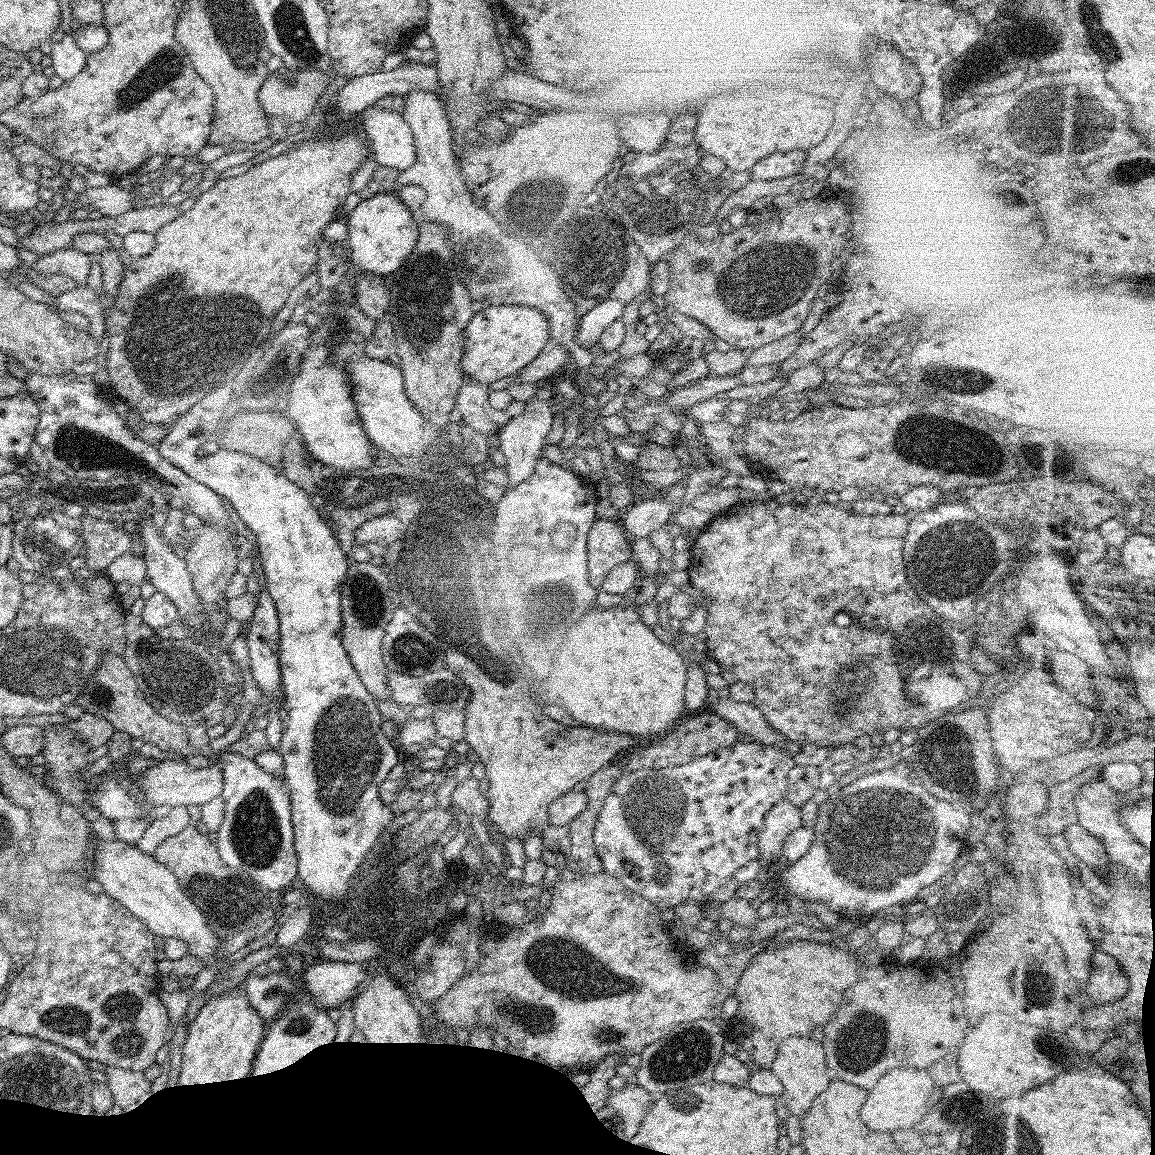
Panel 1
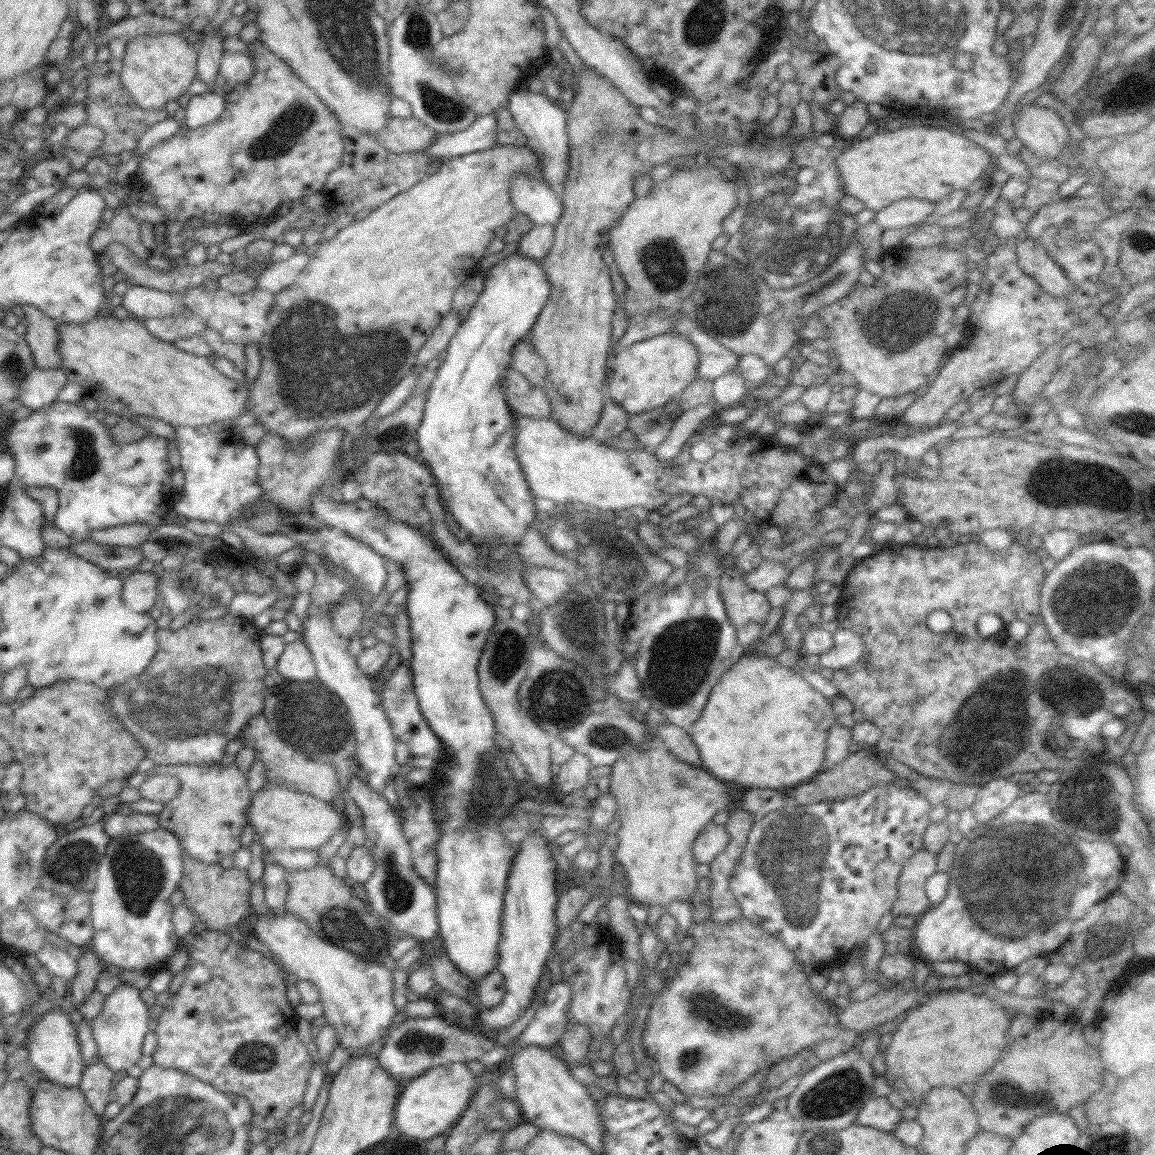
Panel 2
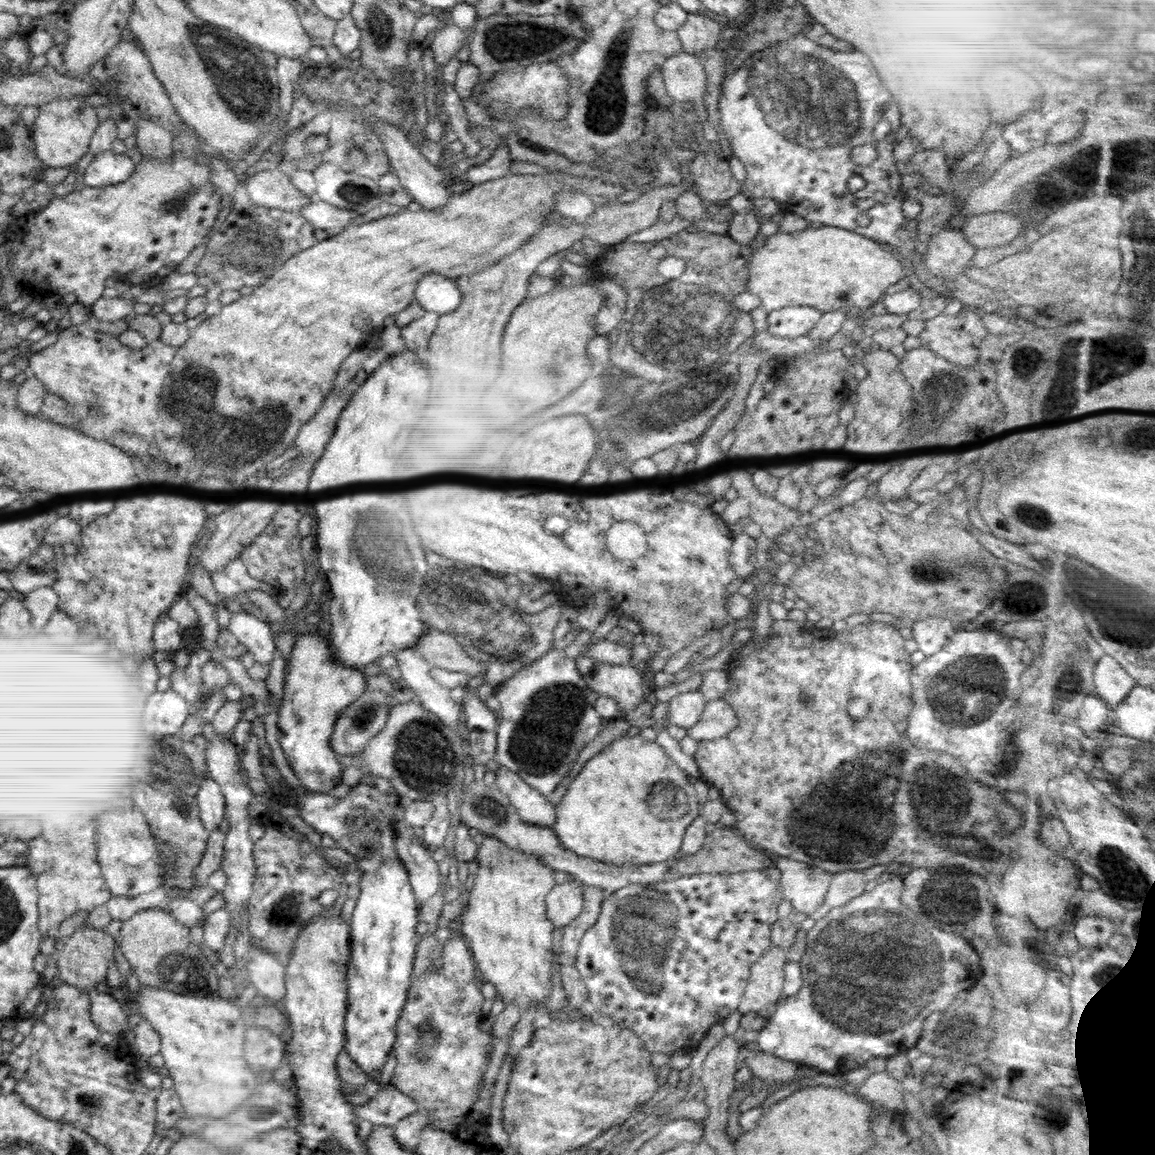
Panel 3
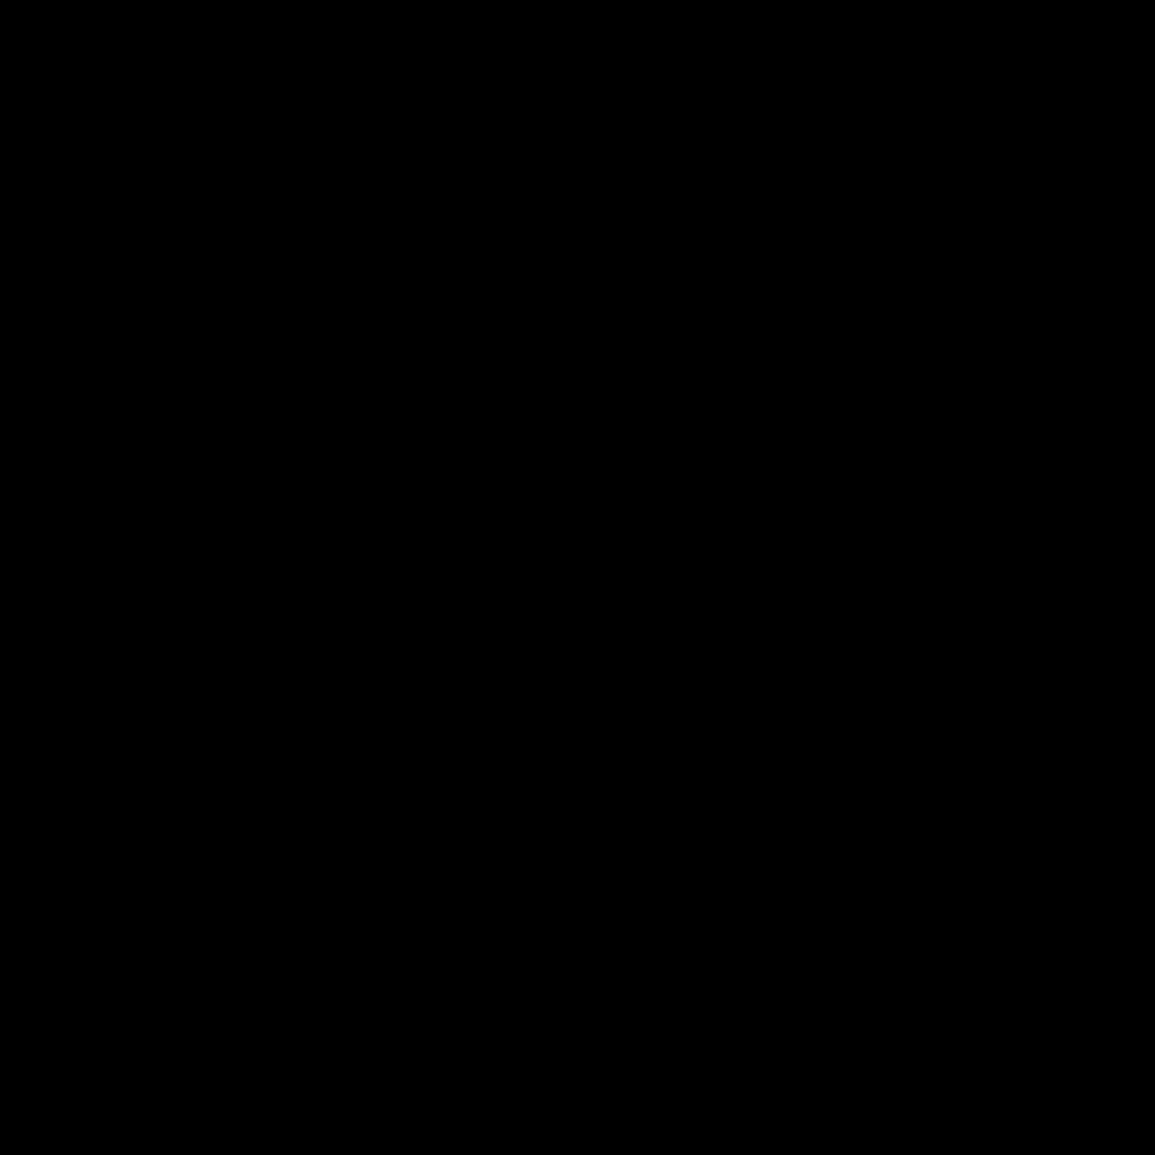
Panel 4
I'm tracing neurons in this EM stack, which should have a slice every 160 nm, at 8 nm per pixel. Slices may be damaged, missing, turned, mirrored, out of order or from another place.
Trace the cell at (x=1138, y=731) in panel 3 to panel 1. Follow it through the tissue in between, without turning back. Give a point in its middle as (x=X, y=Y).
(x=1144, y=556)

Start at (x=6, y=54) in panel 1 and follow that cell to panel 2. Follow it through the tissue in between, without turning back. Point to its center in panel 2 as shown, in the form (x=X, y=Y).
(x=109, y=105)

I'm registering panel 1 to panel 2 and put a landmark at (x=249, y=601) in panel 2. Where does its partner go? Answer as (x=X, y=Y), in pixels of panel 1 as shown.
(x=113, y=558)

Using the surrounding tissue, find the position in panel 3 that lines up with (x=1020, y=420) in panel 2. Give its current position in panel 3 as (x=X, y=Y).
(x=895, y=497)

